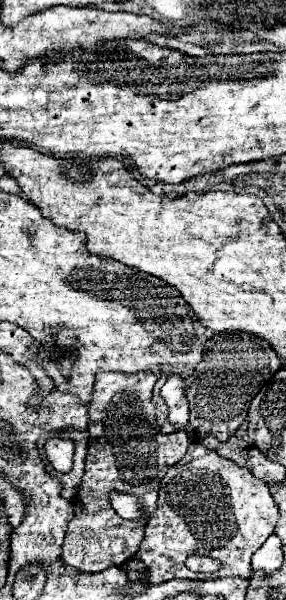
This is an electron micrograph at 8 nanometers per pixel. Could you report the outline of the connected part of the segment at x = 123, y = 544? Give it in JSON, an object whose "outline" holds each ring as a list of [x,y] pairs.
{"outline":[[[141,370],[135,374],[99,372],[95,376],[89,408],[89,448],[85,456],[85,474],[77,486],[73,518],[67,524],[63,540],[63,560],[83,572],[101,572],[111,566],[121,566],[135,556],[143,540],[143,524],[147,518],[123,520],[109,506],[111,488],[139,496],[145,506],[145,516],[155,510],[157,490],[167,470],[185,456],[189,438],[185,430],[163,434],[157,424],[157,408],[151,402],[155,380],[153,372]]]}

